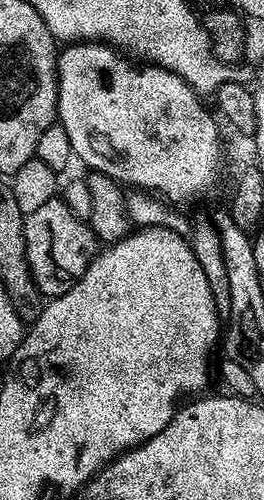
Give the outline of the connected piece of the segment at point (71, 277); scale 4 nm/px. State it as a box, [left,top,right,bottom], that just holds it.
[25,198,99,298]

